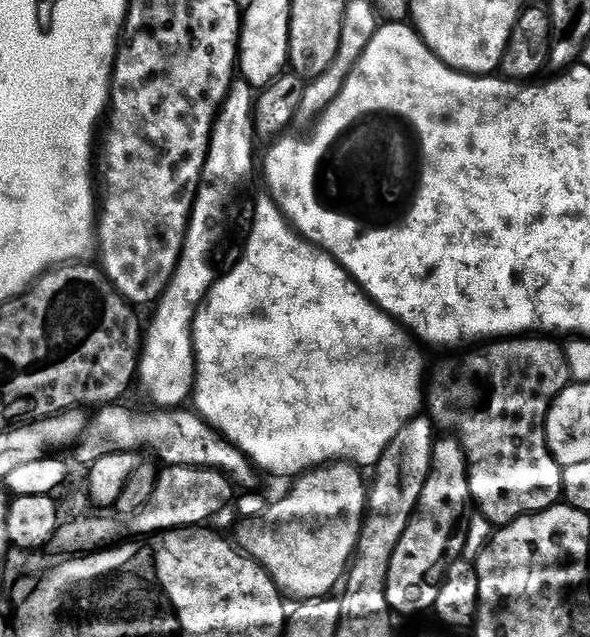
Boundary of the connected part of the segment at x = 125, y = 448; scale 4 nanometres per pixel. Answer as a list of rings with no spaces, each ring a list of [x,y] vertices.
[[[117,404],[103,405],[94,415],[73,449],[75,460],[84,468],[94,465],[110,452],[140,452],[148,447],[167,467],[216,468],[225,473],[239,489],[252,490],[257,487],[258,476],[250,460],[242,451],[222,439],[206,420],[191,409],[150,410],[150,413],[136,414],[124,404]]]

